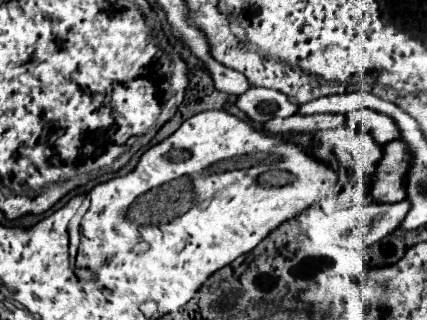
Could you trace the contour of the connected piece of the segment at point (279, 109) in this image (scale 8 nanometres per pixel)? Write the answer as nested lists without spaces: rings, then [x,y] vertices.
[[[250,88],[242,96],[238,96],[236,106],[246,112],[254,122],[268,122],[276,116],[286,118],[298,112],[298,104],[292,102],[286,94],[278,90],[268,90],[268,88]]]

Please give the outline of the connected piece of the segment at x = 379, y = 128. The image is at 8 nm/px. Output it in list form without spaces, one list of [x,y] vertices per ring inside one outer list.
[[[356,110],[356,112],[348,114],[348,126],[358,128],[360,124],[370,128],[374,138],[382,146],[400,138],[400,130],[398,130],[396,122],[386,114],[380,114],[380,112],[374,112],[374,110]]]

